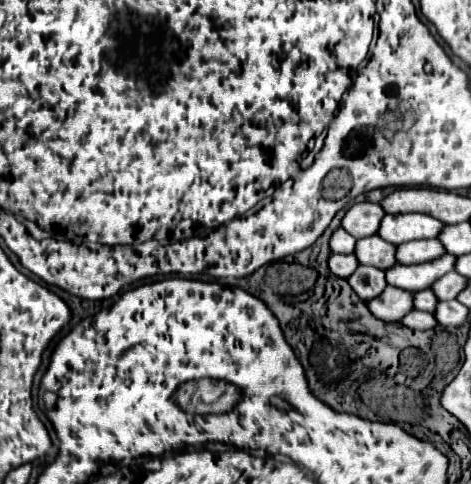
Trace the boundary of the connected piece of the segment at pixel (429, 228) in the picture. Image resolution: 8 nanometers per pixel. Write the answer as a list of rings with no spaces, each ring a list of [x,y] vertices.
[[[387,214],[377,234],[383,240],[397,246],[397,244],[405,244],[411,240],[437,238],[443,226],[445,226],[443,222],[425,214],[397,214],[397,216]]]

